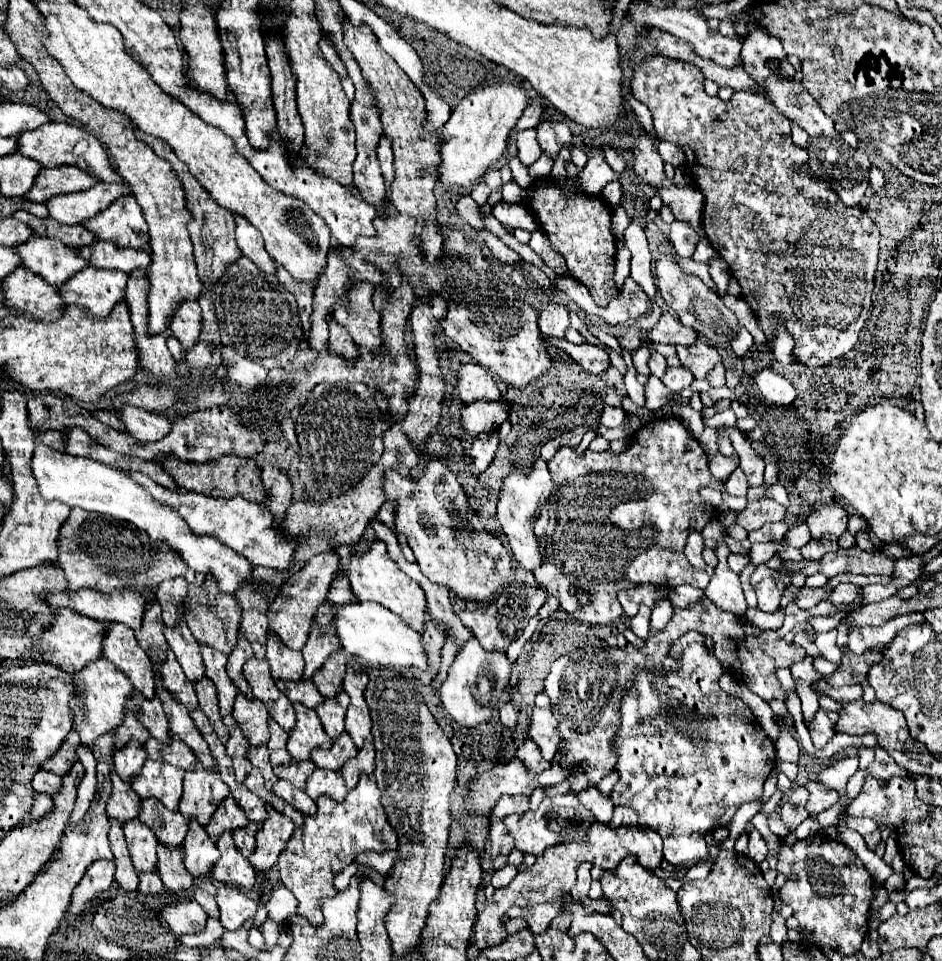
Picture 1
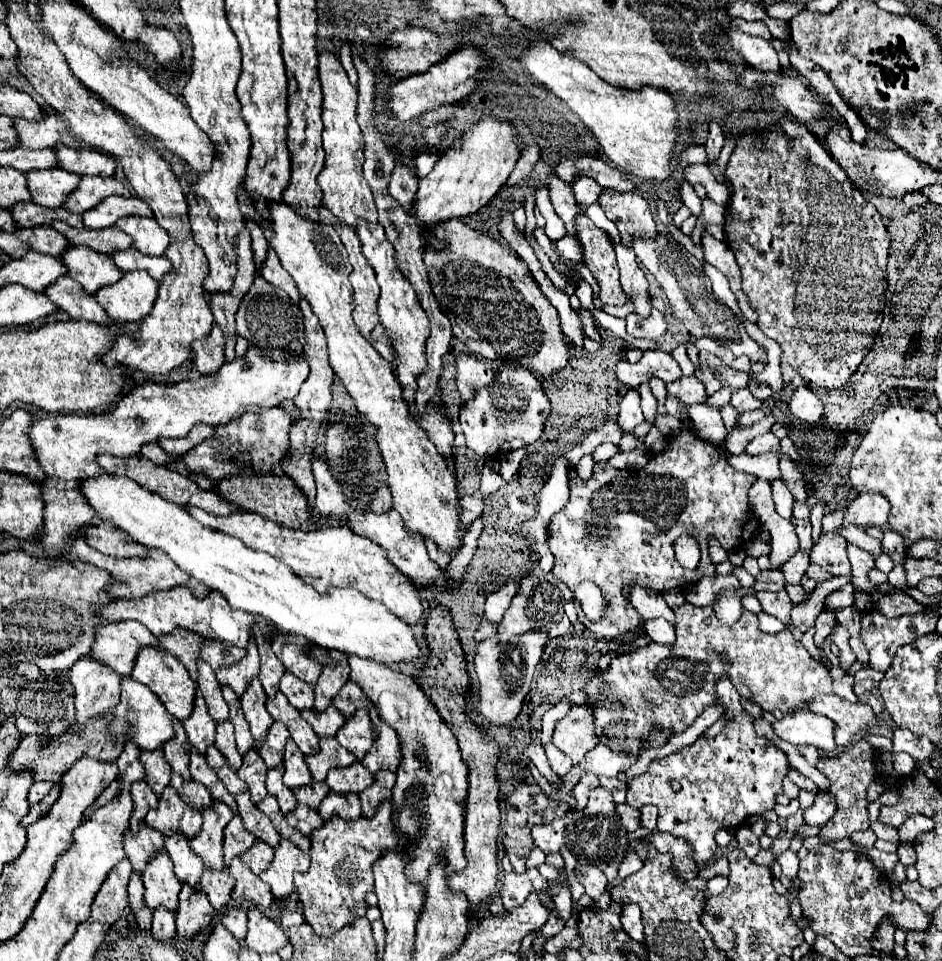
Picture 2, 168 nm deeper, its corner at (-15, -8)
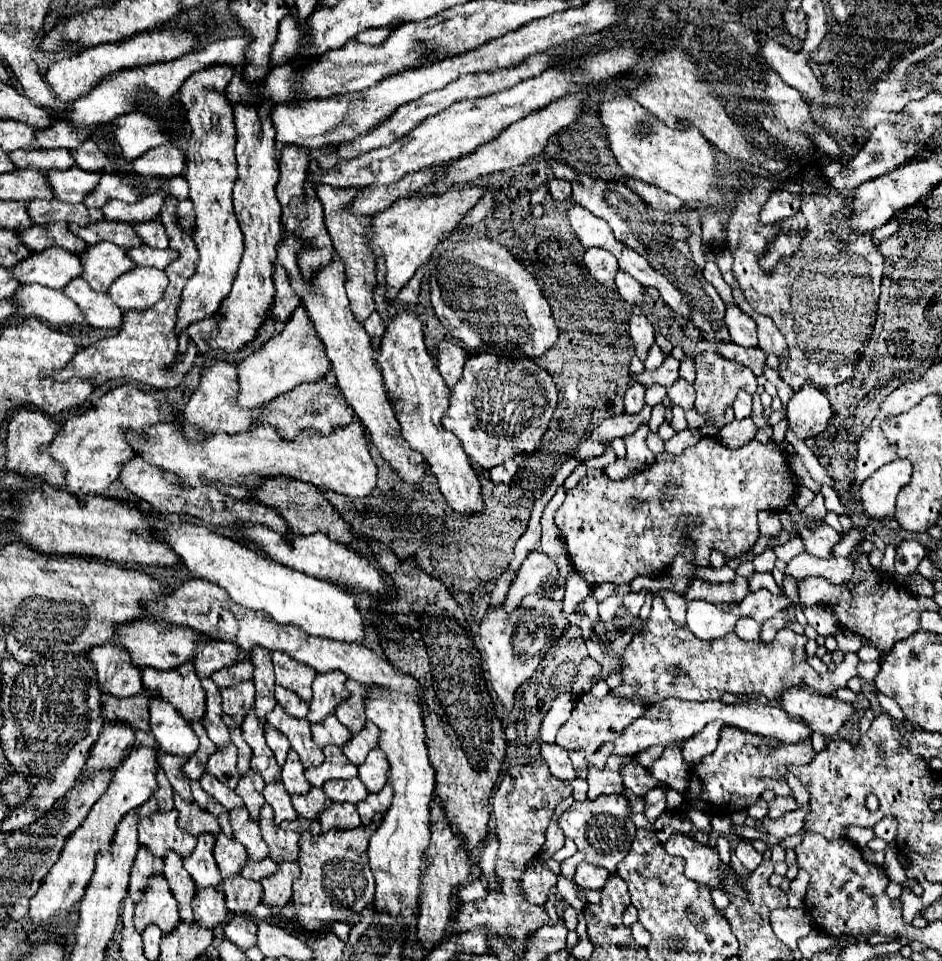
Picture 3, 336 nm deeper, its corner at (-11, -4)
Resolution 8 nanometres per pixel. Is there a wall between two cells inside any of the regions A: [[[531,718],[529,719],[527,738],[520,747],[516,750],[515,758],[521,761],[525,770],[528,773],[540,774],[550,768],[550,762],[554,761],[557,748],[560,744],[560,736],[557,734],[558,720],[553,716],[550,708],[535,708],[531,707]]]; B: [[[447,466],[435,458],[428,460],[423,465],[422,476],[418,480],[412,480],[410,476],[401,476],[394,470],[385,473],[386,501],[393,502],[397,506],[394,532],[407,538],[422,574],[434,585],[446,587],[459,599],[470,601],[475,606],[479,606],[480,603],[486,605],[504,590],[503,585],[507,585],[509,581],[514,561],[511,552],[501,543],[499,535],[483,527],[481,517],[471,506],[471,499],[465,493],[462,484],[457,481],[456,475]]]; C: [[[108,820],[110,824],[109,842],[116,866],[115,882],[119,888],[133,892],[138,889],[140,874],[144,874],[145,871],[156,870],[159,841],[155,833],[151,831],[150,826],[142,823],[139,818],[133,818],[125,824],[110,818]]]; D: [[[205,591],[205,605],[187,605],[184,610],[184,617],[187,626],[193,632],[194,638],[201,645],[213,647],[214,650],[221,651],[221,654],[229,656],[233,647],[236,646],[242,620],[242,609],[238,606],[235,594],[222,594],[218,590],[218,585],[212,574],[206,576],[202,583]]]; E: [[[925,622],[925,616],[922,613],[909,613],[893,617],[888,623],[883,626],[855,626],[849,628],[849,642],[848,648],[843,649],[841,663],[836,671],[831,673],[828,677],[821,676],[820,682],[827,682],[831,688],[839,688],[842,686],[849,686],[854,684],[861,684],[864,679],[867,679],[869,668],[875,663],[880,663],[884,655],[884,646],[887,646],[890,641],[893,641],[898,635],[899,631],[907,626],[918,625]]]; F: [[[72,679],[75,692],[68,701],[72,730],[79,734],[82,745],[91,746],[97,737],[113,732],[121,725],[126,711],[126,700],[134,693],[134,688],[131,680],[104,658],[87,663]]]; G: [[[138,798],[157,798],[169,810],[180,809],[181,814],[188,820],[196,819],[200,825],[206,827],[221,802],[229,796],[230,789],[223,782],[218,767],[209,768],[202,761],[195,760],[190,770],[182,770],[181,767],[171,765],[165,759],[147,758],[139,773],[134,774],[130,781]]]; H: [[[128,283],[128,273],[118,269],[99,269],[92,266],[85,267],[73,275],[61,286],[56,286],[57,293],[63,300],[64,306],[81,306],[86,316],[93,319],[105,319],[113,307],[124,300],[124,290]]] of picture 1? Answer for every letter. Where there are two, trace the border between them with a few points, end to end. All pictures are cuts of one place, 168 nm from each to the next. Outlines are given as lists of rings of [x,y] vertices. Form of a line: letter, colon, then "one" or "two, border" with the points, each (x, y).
A: two, border (527, 738), (539, 750), (549, 762)
B: one
C: two, border (123, 824), (122, 831), (128, 848), (129, 858), (132, 861), (133, 868), (139, 874)
D: one
E: two, border (883, 646), (878, 645), (862, 653), (854, 653), (848, 648)
F: one
G: two, border (186, 770), (183, 776), (183, 789), (178, 808)
H: one

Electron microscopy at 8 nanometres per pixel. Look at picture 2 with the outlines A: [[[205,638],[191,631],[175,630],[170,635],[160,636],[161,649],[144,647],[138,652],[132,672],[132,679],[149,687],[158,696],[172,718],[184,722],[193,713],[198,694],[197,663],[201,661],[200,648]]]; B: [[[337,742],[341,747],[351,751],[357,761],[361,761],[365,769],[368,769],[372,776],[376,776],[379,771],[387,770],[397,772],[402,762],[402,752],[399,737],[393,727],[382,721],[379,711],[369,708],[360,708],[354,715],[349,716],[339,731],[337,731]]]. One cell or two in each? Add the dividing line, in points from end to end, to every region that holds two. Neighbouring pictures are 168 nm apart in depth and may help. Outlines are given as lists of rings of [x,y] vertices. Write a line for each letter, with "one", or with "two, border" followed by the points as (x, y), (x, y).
A: two, border (161, 649), (165, 649), (177, 658), (185, 666), (189, 676), (196, 680)
B: two, border (370, 709), (368, 711), (369, 717), (376, 730), (376, 736), (361, 762)

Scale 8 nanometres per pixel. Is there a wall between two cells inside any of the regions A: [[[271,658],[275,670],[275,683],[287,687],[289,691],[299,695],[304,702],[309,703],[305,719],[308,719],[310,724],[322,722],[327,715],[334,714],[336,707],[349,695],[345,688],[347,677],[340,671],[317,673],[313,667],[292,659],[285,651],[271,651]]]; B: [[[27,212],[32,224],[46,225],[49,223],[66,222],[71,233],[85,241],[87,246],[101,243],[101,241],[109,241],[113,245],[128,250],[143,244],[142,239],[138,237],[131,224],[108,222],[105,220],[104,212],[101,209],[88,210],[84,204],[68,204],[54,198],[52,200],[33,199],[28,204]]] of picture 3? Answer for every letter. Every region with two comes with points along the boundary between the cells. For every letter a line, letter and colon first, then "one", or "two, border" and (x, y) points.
A: two, border (317, 673), (311, 685), (312, 696), (309, 702)
B: two, border (104, 220), (92, 221), (85, 225), (75, 222), (68, 224)

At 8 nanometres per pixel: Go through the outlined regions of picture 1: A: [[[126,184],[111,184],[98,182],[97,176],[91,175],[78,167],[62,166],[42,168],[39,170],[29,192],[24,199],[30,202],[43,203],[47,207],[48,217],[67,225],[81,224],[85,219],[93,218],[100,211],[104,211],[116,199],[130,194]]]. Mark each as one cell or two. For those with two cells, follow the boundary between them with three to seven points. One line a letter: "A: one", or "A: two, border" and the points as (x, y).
A: two, border (97, 181), (88, 189), (77, 190), (74, 193), (55, 194), (44, 204)

